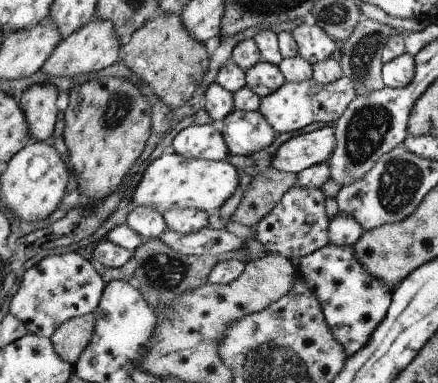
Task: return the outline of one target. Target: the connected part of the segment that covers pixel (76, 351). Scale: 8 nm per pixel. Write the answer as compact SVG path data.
M92 314L63 321L49 337L54 353L62 361L73 366L82 353L82 349L88 345L93 329Z

